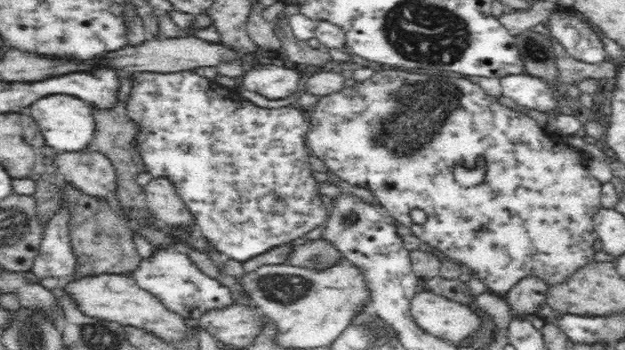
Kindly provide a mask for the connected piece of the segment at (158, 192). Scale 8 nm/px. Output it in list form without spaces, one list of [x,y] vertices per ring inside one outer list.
[[[153,179],[145,189],[147,209],[167,227],[195,227],[195,217],[183,203],[181,195],[177,193],[177,187],[171,183],[171,179]]]

